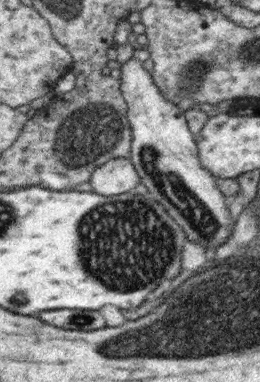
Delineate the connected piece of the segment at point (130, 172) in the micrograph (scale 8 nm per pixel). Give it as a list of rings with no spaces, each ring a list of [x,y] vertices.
[[[116,158],[112,161],[105,162],[104,165],[100,165],[94,169],[94,176],[90,178],[93,192],[101,194],[102,196],[114,196],[133,192],[140,181],[141,178],[138,176],[136,168],[134,168],[131,160],[126,158]]]

